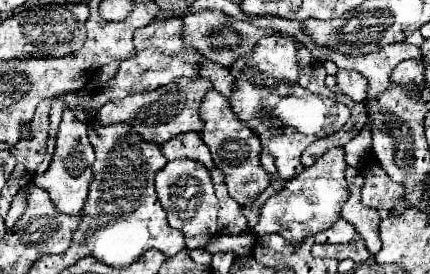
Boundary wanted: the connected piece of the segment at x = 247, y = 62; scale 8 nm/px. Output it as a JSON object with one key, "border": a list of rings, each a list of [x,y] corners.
{"border":[[[270,34],[258,40],[250,54],[230,66],[230,74],[234,74],[234,90],[228,98],[230,108],[254,130],[262,148],[274,156],[282,180],[290,180],[304,170],[302,152],[314,140],[338,132],[350,118],[346,104],[316,96],[298,84],[298,48],[290,36]]]}

